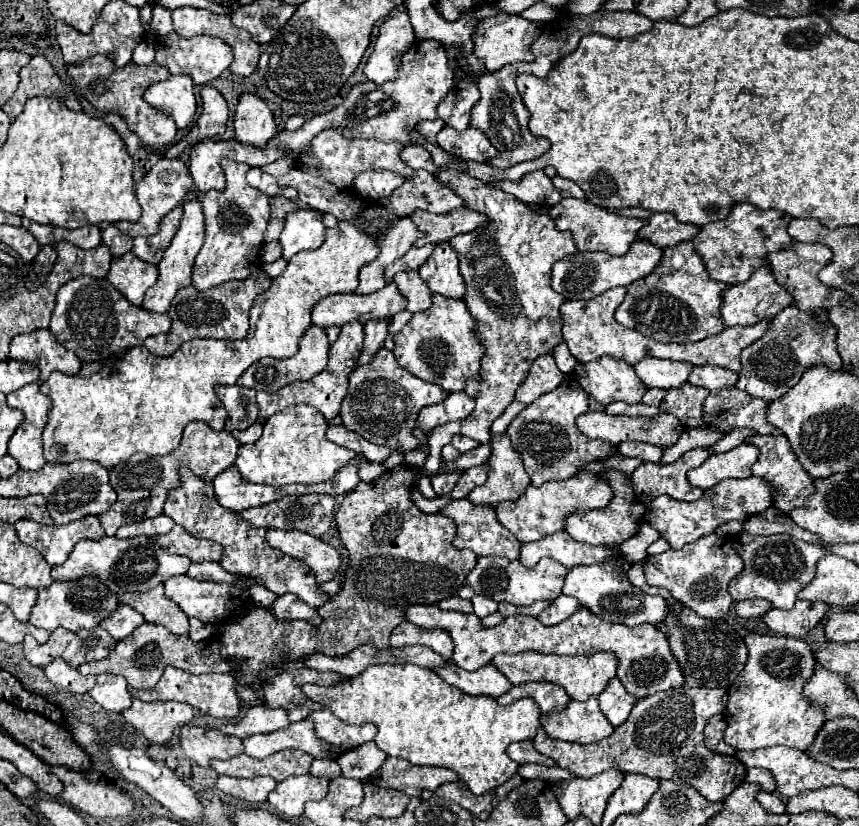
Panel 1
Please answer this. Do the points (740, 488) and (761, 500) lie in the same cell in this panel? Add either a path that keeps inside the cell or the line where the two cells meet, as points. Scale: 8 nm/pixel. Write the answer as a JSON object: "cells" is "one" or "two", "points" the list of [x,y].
{"cells":"one","points":[[759,495]]}

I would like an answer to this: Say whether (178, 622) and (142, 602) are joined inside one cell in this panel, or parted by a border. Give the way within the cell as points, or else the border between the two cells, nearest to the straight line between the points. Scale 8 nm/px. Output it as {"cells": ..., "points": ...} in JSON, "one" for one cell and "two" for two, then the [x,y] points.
{"cells":"one","points":[[161,611]]}

